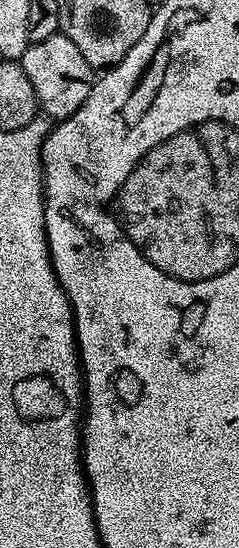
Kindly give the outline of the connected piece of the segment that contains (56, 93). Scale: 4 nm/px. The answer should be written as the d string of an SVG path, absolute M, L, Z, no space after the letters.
M62 31L49 35L49 39L31 42L23 52L21 64L25 75L29 75L29 83L33 83L40 110L51 119L73 115L77 107L81 107L81 103L89 99L89 91L97 80L96 70L85 63L85 55L77 51L73 39L69 39Z

